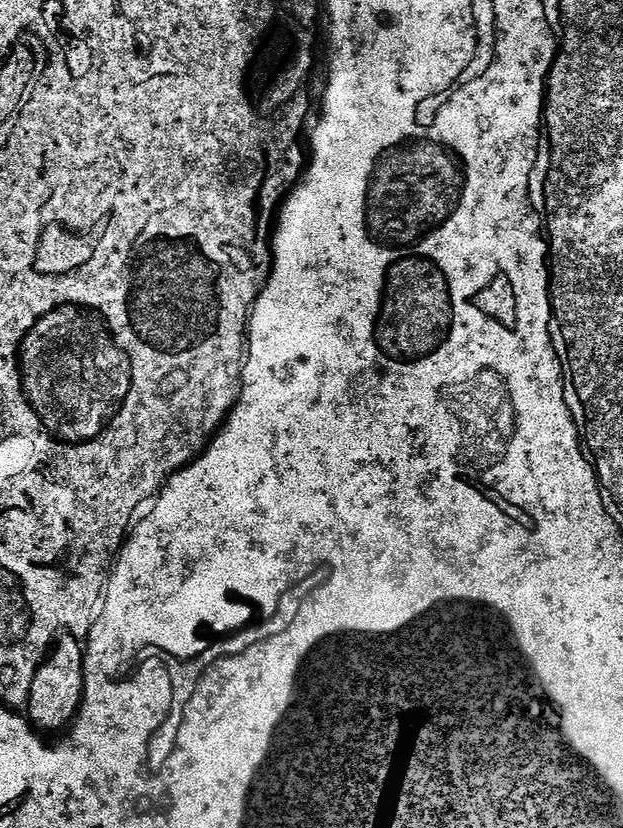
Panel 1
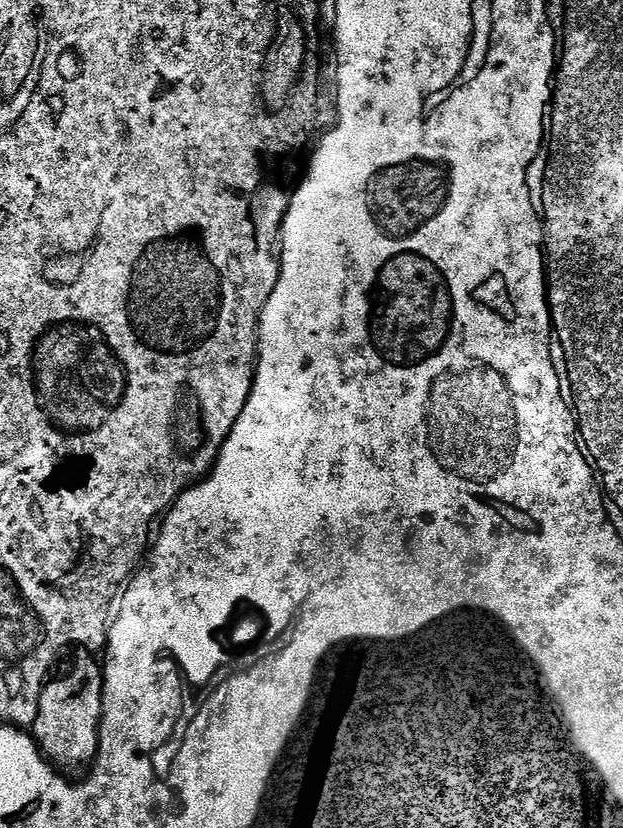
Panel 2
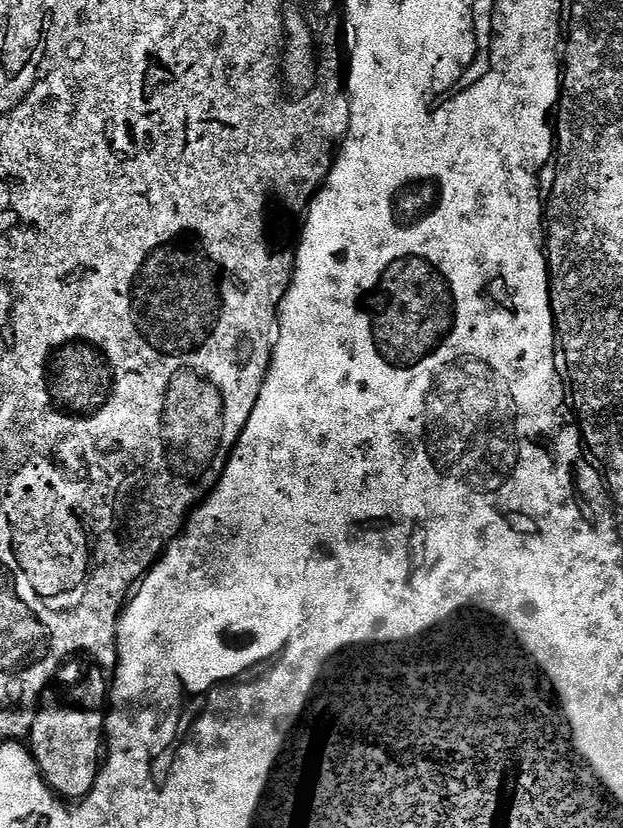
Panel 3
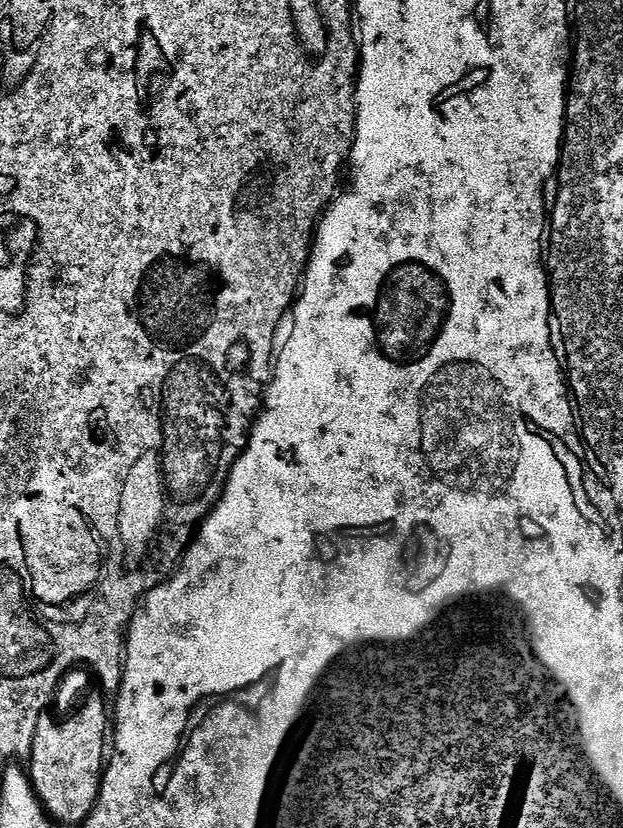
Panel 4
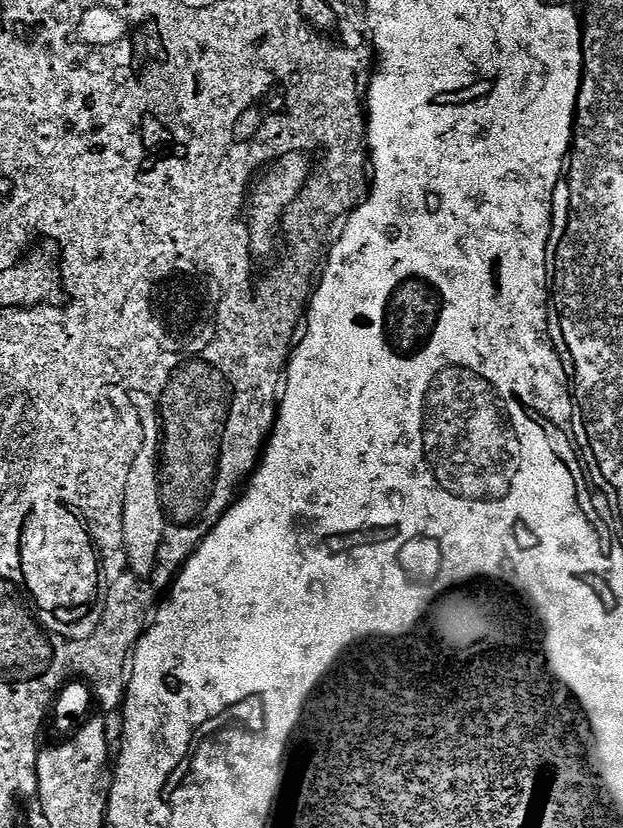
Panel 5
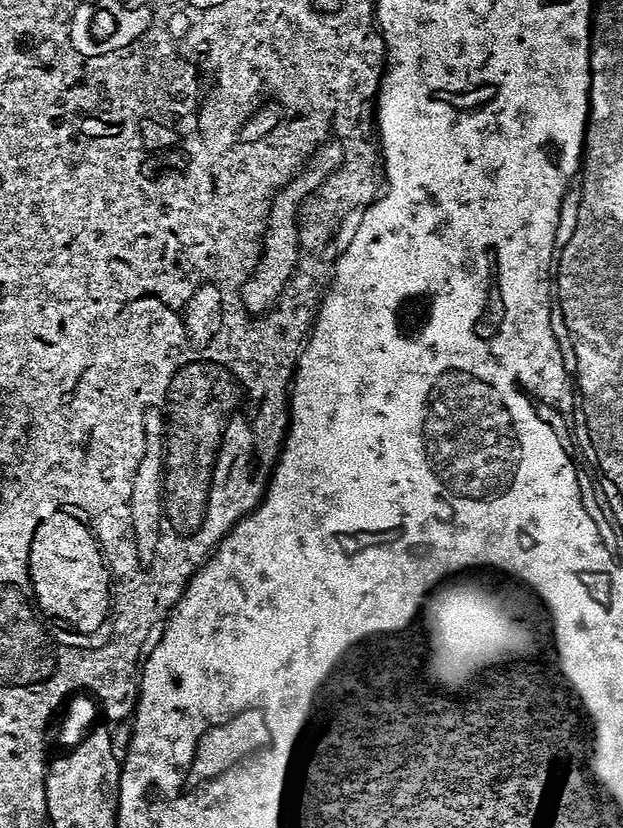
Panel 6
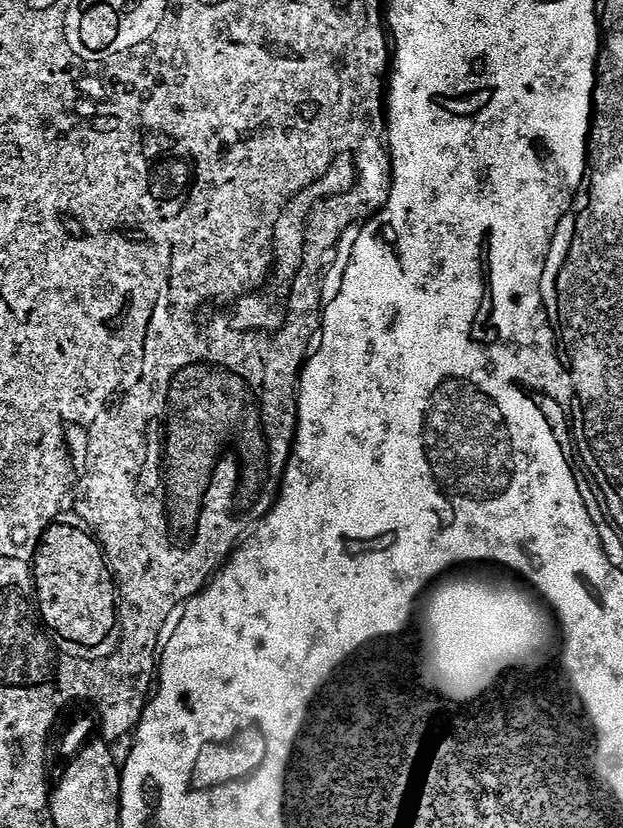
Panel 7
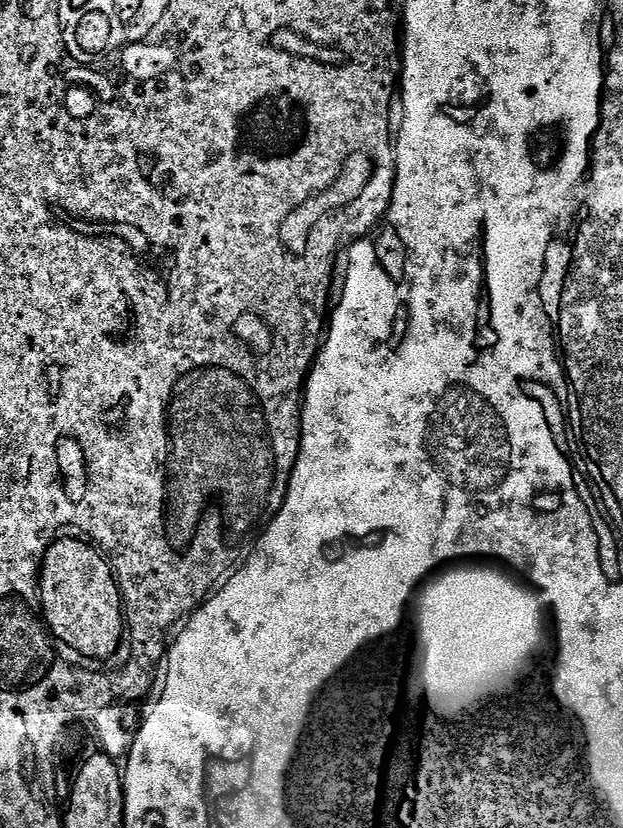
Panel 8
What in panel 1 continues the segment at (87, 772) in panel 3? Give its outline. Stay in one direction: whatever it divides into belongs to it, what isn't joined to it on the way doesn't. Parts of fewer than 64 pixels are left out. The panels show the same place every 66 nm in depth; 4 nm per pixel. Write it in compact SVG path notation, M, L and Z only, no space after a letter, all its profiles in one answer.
M61 634L56 637L48 655L44 657L44 663L34 674L34 686L30 686L26 716L41 733L67 729L80 711L84 697L84 649L81 637Z

